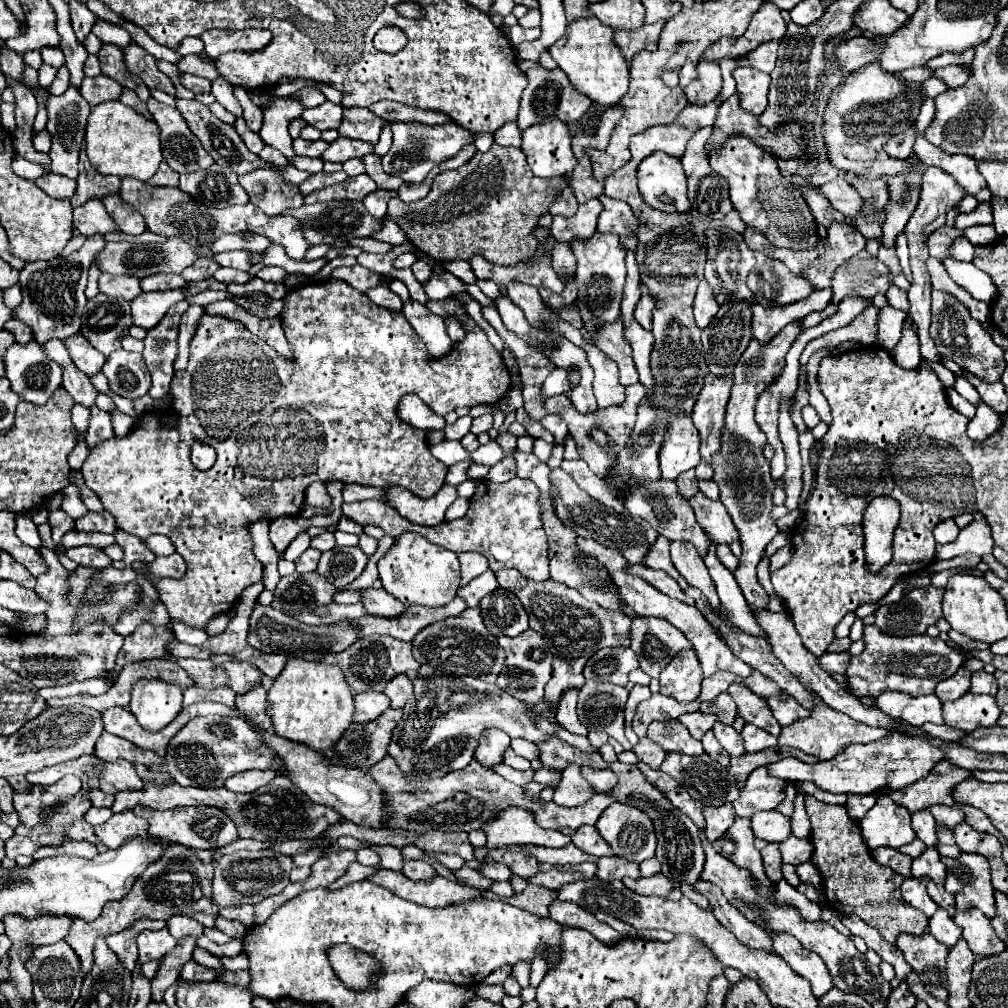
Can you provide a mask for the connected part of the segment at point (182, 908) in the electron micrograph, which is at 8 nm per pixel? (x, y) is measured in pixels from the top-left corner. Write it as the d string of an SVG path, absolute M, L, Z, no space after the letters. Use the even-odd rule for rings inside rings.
M170 844L168 848L164 848L162 856L156 862L152 862L146 868L146 872L142 872L142 876L134 882L128 896L124 896L118 902L106 904L102 914L92 922L84 922L80 918L74 920L74 930L70 930L70 936L66 936L66 942L74 948L74 952L78 952L82 970L88 972L92 968L92 950L98 936L104 938L108 934L116 934L122 928L130 926L134 920L140 920L142 916L152 920L168 920L176 914L182 914L182 916L196 918L202 926L214 926L214 920L218 916L218 906L212 900L214 866L216 866L216 860L210 860L208 864L204 864L196 856L194 848L188 848L182 844Z

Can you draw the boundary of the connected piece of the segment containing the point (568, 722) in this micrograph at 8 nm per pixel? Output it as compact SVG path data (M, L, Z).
M578 690L566 692L566 696L562 696L562 704L558 704L558 712L556 712L556 722L572 734L586 736L588 730L586 726L580 724L576 714L576 700L578 700Z

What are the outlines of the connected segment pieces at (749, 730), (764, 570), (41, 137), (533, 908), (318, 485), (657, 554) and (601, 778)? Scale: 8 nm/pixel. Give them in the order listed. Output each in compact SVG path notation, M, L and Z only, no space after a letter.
M745 724L742 729L742 740L744 740L746 752L760 752L766 748L774 748L778 744L776 736L772 736L753 724Z
M764 556L758 562L758 582L764 586L768 594L772 594L772 584L770 584L770 572L768 572L768 556Z
M43 130L40 132L40 134L36 134L36 136L34 136L32 144L34 144L34 148L36 148L38 152L44 152L44 154L48 154L48 152L50 152L50 146L52 146L50 134L48 134L46 130Z
M526 886L526 890L520 896L512 896L512 898L504 898L508 904L530 910L530 914L538 914L538 916L548 916L548 906L554 900L554 892L546 890L546 888L538 888L538 886Z
M314 482L308 492L306 492L306 504L314 506L314 508L326 508L326 510L334 510L332 508L332 498L328 496L328 490L326 490L326 484L322 482Z
M658 536L654 548L650 550L650 556L646 556L646 566L664 570L666 574L670 574L670 576L680 584L682 590L686 590L686 588L688 588L688 582L686 582L686 580L680 576L680 572L674 568L668 550L670 550L670 542L668 542L664 536Z
M582 768L582 774L590 780L590 784L596 788L596 792L604 794L608 792L610 786L614 786L616 776L610 770L592 770L592 768Z

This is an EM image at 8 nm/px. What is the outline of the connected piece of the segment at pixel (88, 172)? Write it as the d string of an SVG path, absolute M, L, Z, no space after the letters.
M82 148L78 188L76 188L76 194L70 198L72 208L78 208L78 206L86 204L92 198L106 198L106 196L114 196L118 192L120 192L120 178L118 176L102 176L102 174L98 174L90 166L88 156L86 156L86 152Z

